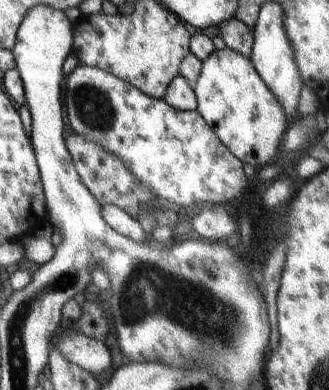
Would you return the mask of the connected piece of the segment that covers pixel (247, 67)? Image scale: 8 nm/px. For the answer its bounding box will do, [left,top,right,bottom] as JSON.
[193,47,288,169]

